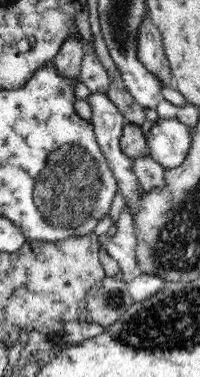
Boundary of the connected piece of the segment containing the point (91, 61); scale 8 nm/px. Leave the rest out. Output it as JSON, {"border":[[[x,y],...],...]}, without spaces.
{"border":[[[92,34],[84,48],[84,59],[80,67],[79,78],[92,93],[107,94],[109,77],[97,57]]]}

